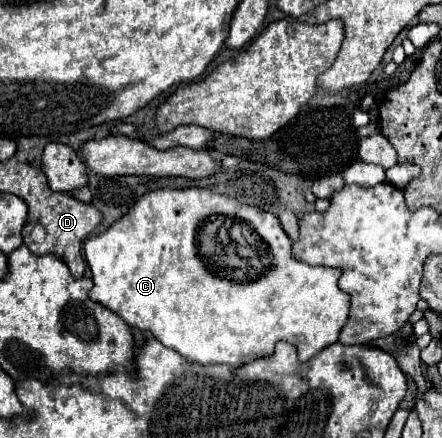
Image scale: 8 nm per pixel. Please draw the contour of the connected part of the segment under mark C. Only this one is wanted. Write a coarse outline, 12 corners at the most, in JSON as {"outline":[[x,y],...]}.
{"outline":[[197,187],[85,241],[89,299],[189,363],[337,343],[341,269]]}

